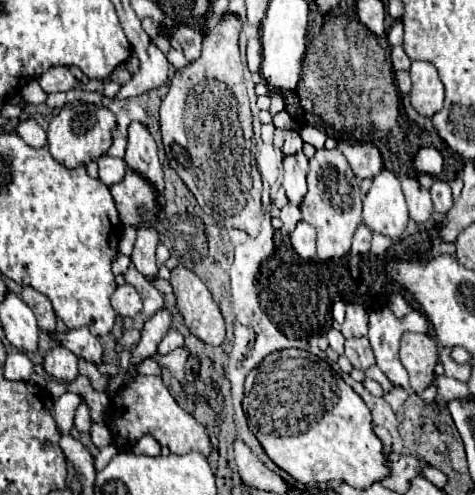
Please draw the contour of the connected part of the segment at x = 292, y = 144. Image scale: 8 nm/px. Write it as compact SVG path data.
M286 130L286 142L282 146L282 152L284 154L296 154L296 152L302 150L302 144L304 142L302 142L302 138L296 130Z

